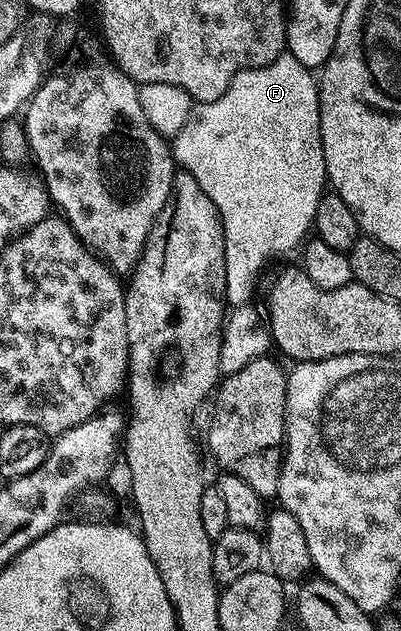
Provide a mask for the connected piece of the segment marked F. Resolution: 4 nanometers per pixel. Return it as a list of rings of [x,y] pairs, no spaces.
[[[285,51],[281,56],[277,56],[268,66],[249,68],[240,74],[236,74],[236,78],[232,78],[230,83],[230,89],[223,96],[207,104],[198,104],[191,111],[188,122],[184,122],[184,130],[180,130],[180,134],[176,134],[172,138],[172,151],[175,161],[180,165],[181,171],[190,172],[192,178],[196,178],[196,182],[200,182],[200,190],[204,190],[204,194],[208,194],[208,198],[212,198],[212,202],[222,219],[224,266],[226,267],[226,303],[230,306],[249,305],[254,300],[252,299],[254,296],[254,283],[258,280],[258,271],[265,266],[266,259],[276,252],[290,252],[294,247],[297,249],[307,239],[308,233],[314,227],[316,206],[328,188],[324,146],[322,145],[322,135],[320,134],[318,80],[315,73],[311,69],[304,67],[300,62],[296,62],[296,58],[292,58],[292,54]]]

